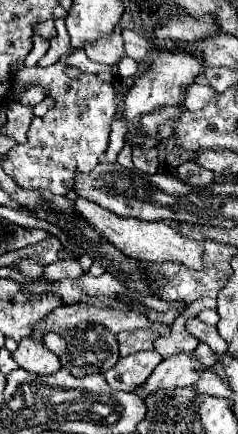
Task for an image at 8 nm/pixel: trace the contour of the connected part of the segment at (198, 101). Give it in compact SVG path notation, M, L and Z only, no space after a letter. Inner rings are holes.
M191 83L191 85L187 85L187 87L183 105L185 105L187 109L191 109L191 111L203 109L207 103L215 101L215 97L217 97L217 91L211 89L209 85L203 85L203 83Z

